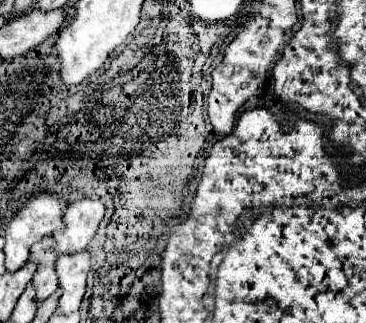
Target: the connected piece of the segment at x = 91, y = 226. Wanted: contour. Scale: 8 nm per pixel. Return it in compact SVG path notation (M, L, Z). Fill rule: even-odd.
M79 200L69 204L63 216L65 230L53 236L55 238L53 252L57 256L65 256L85 250L91 238L95 236L103 214L105 214L105 206L99 200Z

